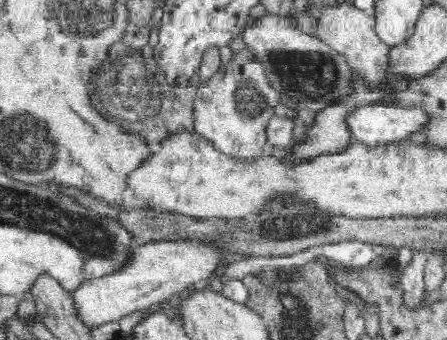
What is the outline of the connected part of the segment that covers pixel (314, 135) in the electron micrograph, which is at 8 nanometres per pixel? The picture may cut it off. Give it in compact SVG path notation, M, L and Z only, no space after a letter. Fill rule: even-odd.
M354 72L355 92L351 97L341 97L339 102L334 106L324 109L318 112L315 118L312 118L310 123L307 123L307 140L301 144L301 146L295 146L293 152L289 152L285 155L285 159L300 159L301 157L312 157L313 155L338 153L342 151L349 143L351 143L350 132L346 129L344 123L344 116L349 114L353 108L359 108L359 106L369 106L369 104L381 102L386 103L388 96L386 94L378 94L378 92L371 92L368 88L364 87L364 82L356 80Z

